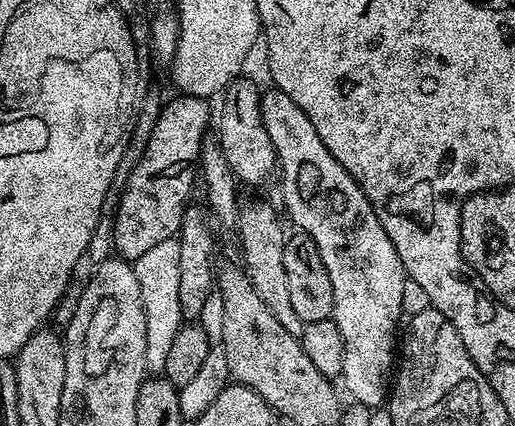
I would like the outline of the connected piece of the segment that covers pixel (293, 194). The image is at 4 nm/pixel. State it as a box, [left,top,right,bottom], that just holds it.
[261,90,408,410]

